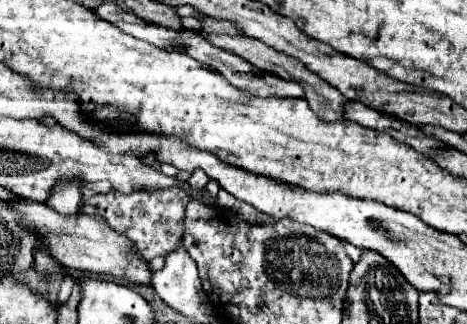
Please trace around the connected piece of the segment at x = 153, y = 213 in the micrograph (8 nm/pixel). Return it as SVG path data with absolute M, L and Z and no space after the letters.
M169 187L169 189L155 189L155 193L151 191L133 191L133 193L119 193L119 191L111 191L107 195L99 195L99 203L97 203L97 195L93 195L91 199L83 201L81 211L83 213L93 213L93 215L101 215L111 229L115 229L119 235L125 235L133 247L137 249L139 257L143 261L151 261L153 257L165 257L165 253L173 251L173 247L179 245L181 237L183 237L183 215L185 215L185 205L191 201L191 197L181 189L181 187Z

